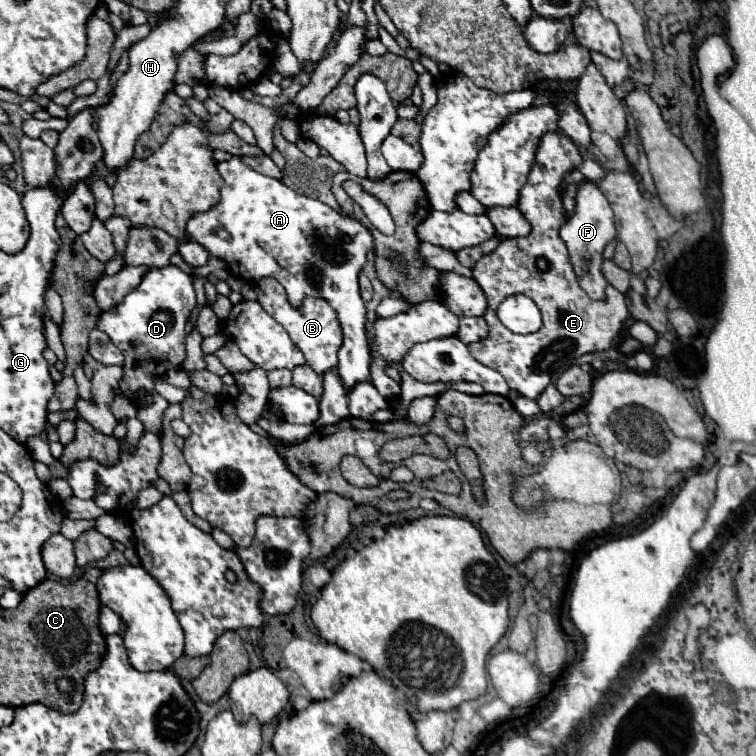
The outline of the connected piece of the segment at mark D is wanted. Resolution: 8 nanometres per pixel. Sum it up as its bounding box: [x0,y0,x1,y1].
[97,264,195,408]

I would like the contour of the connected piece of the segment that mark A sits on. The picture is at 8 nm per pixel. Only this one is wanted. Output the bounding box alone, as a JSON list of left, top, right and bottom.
[187,156,373,390]

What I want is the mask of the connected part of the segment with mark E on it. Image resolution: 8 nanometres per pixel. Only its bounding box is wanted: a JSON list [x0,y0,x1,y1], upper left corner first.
[469,132,629,400]

